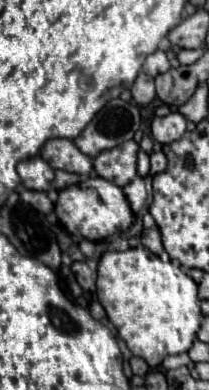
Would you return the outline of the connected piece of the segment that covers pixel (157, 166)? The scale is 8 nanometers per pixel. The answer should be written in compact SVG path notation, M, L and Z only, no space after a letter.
M151 153L151 171L149 175L157 175L167 167L167 159L163 153Z

